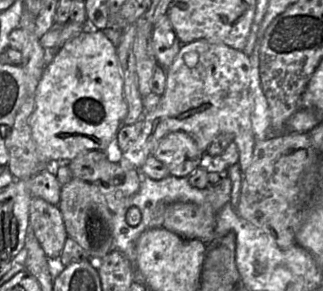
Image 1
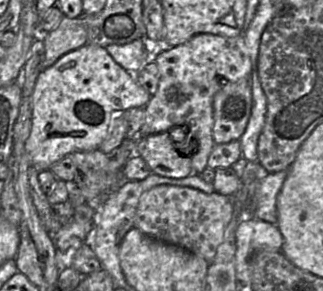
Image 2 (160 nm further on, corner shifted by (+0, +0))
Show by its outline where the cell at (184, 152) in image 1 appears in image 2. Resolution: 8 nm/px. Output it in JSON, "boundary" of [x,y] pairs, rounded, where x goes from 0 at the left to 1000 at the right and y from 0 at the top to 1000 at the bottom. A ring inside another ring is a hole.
{"boundary":[[[520,450],[464,460],[430,474],[421,495],[421,529],[449,550],[471,595],[520,612],[570,612],[601,595],[591,543],[542,495],[551,495],[551,485],[533,481]]]}

